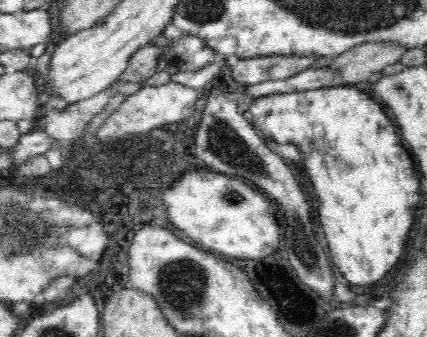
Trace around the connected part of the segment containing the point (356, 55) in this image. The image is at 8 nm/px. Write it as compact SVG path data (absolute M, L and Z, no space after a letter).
M390 41L365 42L336 56L334 60L330 58L328 67L340 71L344 85L355 85L367 81L371 74L388 64L400 61L406 50L404 45Z

